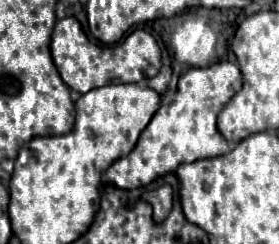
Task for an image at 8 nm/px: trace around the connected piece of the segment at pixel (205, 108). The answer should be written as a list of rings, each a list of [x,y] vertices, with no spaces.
[[[221,61],[209,67],[193,67],[179,77],[177,95],[171,103],[163,103],[151,123],[139,135],[137,147],[128,156],[115,161],[102,175],[102,182],[123,190],[149,185],[155,177],[175,171],[181,163],[209,159],[229,153],[229,145],[217,131],[217,115],[225,103],[241,89],[241,71],[235,63]]]

